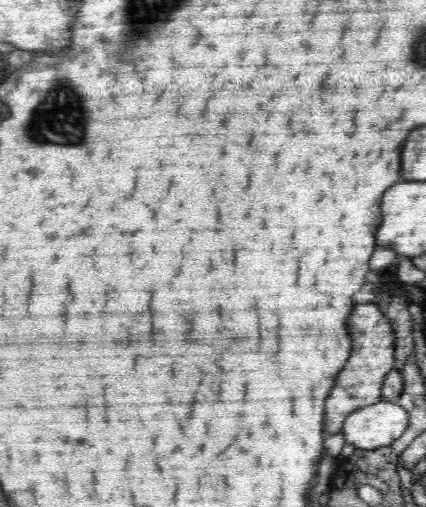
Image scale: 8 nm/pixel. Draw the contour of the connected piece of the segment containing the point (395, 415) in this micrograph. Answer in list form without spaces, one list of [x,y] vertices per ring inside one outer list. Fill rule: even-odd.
[[[384,400],[350,412],[343,421],[339,431],[343,433],[346,444],[353,444],[364,450],[374,450],[392,444],[409,426],[408,412],[396,402]]]

